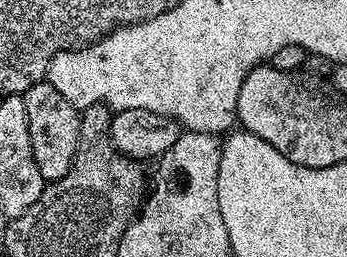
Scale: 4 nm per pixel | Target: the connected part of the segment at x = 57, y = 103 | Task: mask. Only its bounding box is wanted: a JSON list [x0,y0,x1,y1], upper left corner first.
[23,80,82,183]

